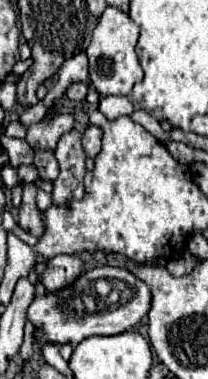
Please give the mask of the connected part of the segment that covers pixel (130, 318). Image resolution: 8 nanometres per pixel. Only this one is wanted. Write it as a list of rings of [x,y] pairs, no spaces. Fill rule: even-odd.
[[[102,265],[86,269],[76,277],[74,283],[58,291],[38,295],[28,307],[26,319],[34,325],[34,329],[42,331],[40,341],[56,345],[78,345],[90,335],[118,335],[132,329],[148,313],[148,307],[150,291],[144,281],[126,269]]]

